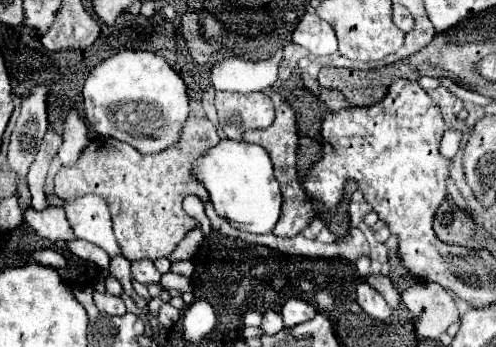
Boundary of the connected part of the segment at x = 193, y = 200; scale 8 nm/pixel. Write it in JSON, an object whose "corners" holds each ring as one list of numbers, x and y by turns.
{"corners":[[194,195,187,196,183,201,183,209,199,223,204,237,208,237,211,232,211,225,205,213,204,204,199,198]]}

